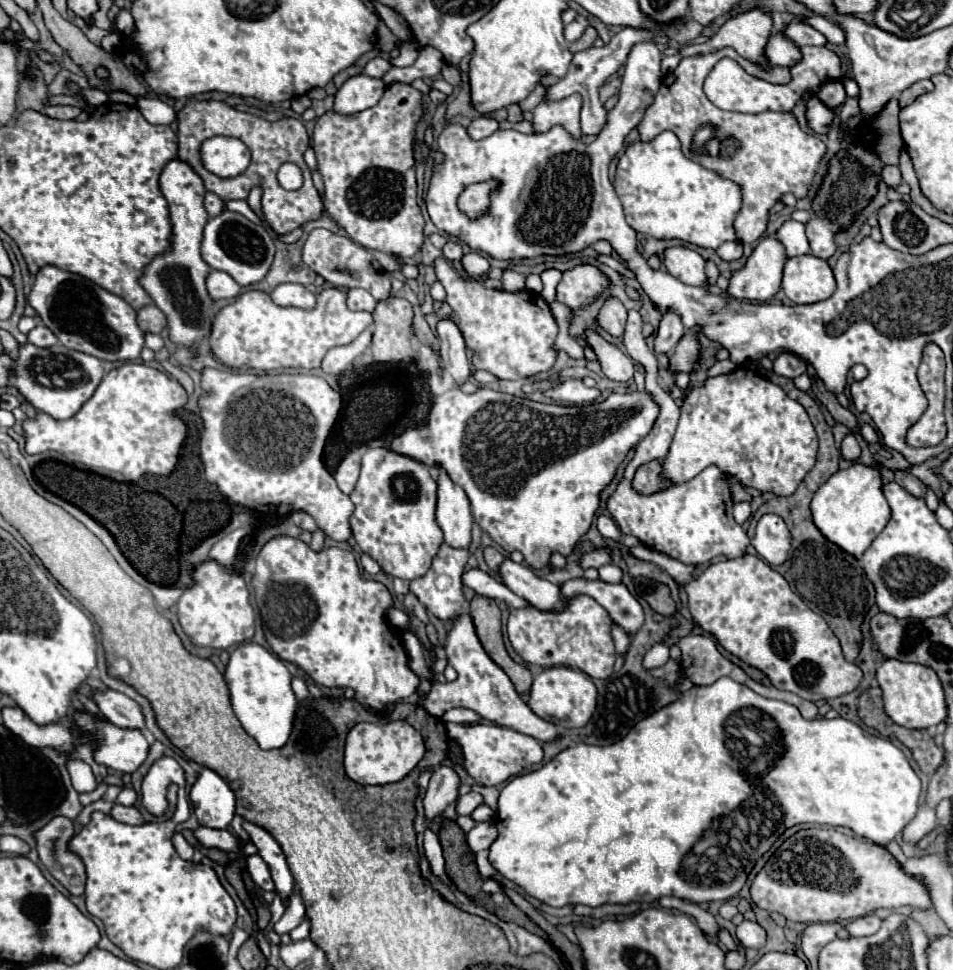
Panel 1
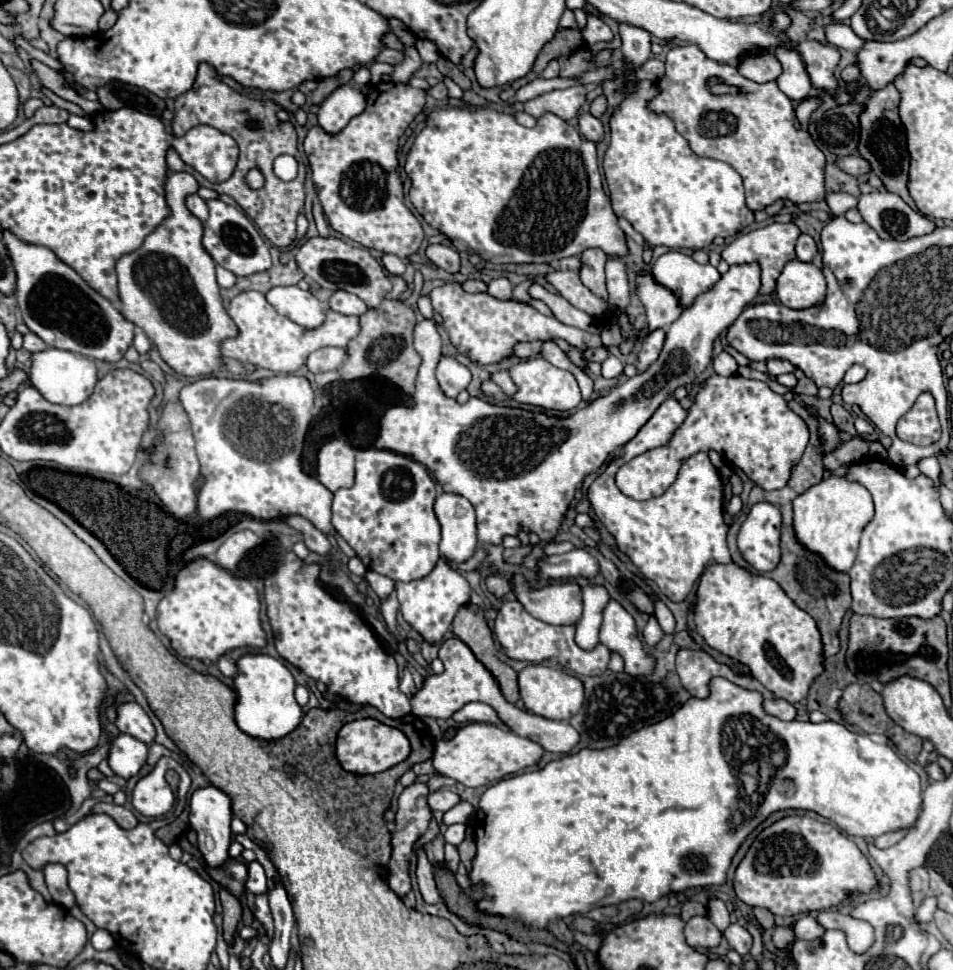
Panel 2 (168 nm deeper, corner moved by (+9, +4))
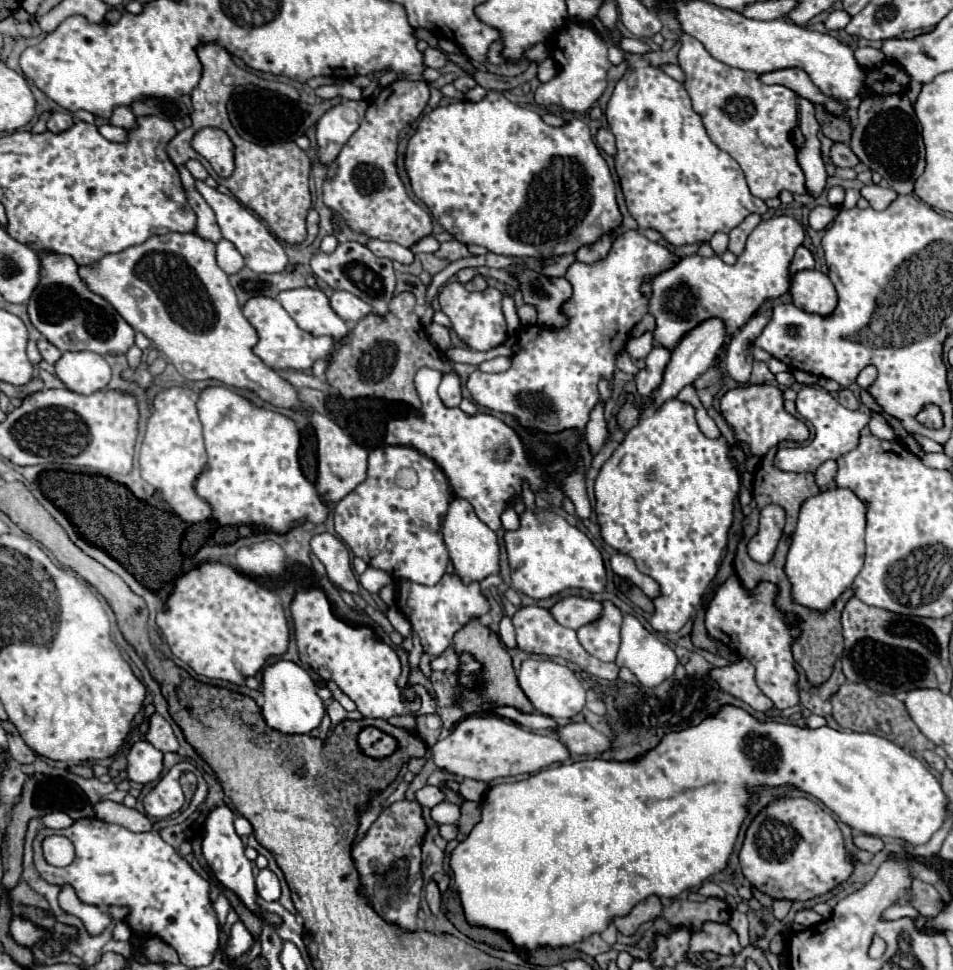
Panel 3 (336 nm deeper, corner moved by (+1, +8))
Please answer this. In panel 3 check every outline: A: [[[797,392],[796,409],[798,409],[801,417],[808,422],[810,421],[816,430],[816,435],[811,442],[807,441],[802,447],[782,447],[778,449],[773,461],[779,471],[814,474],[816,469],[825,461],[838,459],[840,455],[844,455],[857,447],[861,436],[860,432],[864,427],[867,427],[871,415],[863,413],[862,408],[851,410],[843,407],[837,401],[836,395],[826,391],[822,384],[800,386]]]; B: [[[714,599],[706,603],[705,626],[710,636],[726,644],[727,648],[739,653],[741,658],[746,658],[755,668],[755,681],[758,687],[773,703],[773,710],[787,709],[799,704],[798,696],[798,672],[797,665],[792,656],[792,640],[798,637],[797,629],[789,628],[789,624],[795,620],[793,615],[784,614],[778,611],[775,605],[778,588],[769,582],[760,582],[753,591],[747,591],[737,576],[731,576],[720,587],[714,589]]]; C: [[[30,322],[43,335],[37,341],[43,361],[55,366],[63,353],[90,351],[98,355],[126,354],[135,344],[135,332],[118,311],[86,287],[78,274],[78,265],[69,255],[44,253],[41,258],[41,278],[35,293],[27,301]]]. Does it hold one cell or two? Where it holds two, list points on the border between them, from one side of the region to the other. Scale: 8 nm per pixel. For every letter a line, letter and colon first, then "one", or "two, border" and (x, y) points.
A: one
B: one
C: two, border (43, 338), (51, 342), (62, 354)

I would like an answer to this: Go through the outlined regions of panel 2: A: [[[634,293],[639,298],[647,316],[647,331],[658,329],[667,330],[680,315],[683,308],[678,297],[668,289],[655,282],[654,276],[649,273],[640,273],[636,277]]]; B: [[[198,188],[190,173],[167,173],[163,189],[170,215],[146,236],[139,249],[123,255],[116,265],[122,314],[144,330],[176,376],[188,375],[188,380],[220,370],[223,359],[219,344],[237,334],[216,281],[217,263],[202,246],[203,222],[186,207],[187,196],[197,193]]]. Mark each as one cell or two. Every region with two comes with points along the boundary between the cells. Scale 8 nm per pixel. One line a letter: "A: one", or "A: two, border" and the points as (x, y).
A: one
B: one

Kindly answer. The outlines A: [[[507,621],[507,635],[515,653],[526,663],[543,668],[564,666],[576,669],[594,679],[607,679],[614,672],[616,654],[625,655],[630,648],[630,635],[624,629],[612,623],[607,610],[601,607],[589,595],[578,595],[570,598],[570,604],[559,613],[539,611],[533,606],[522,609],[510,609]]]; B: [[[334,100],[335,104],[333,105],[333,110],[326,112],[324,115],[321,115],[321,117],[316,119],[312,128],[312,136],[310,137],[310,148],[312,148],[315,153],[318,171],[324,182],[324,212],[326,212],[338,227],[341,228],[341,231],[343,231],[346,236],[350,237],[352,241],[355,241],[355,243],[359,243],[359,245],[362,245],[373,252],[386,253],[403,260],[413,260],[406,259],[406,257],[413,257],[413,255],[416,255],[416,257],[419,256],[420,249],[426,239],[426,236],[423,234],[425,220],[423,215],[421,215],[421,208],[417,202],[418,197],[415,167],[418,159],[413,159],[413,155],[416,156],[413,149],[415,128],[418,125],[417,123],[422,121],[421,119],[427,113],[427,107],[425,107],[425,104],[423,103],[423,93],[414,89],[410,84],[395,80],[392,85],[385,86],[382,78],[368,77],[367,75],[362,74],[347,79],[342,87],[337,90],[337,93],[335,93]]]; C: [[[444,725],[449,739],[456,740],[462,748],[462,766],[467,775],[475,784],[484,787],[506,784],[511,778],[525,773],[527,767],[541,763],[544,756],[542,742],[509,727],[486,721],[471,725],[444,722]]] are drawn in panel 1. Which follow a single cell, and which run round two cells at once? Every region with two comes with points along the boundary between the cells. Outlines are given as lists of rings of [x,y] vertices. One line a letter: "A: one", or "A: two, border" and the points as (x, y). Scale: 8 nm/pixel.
A: two, border (612, 623), (611, 635), (616, 653)
B: two, border (386, 86), (378, 101), (369, 108), (349, 115), (332, 111)
C: one

